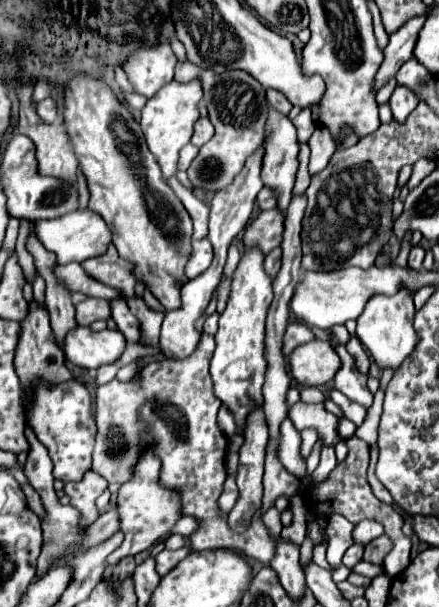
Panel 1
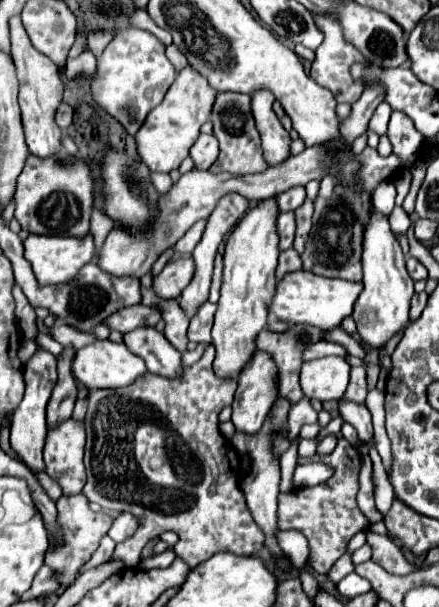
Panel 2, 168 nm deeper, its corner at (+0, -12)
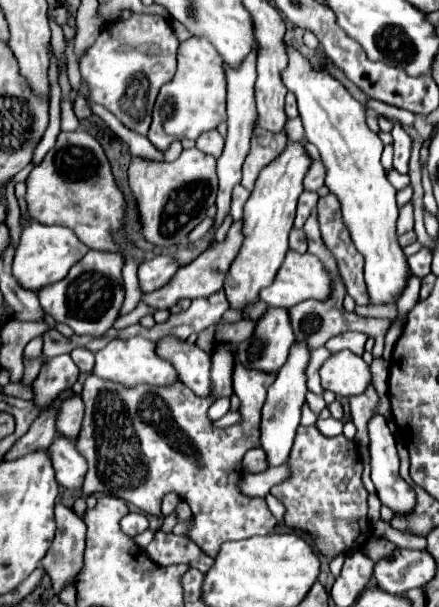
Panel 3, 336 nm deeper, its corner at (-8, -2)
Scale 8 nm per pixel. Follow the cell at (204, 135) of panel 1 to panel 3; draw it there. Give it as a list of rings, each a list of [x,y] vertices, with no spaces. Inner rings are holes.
[[[208,130],[208,132],[198,136],[196,148],[210,154],[210,156],[214,156],[214,158],[218,158],[224,150],[224,136],[218,130]]]

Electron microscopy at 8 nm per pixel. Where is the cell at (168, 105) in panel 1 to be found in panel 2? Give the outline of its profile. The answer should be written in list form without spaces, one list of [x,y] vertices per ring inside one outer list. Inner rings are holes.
[[[190,64],[178,72],[174,84],[166,92],[160,106],[156,106],[148,114],[146,122],[136,134],[138,154],[152,172],[170,172],[180,166],[180,162],[188,156],[190,146],[196,142],[196,136],[200,134],[200,126],[208,122],[216,96],[218,92],[208,84],[208,80],[204,80],[204,76],[192,72]]]

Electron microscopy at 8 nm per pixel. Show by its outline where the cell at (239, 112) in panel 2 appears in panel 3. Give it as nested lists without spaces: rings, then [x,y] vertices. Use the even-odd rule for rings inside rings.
[[[254,126],[252,134],[252,146],[244,162],[244,178],[242,186],[246,190],[254,188],[254,182],[264,166],[268,166],[272,160],[276,160],[286,146],[286,136],[284,134],[268,134],[268,130]]]

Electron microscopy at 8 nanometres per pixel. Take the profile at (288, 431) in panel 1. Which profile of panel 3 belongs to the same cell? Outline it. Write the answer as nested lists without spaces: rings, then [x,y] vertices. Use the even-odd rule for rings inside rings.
[[[334,418],[318,420],[318,422],[316,422],[316,428],[318,428],[324,436],[336,436],[336,434],[340,434],[340,432],[342,432],[342,426],[344,426],[344,422],[334,420]]]

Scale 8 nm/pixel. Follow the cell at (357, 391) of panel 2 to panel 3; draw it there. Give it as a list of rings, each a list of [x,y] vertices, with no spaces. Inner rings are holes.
[[[370,384],[362,394],[356,394],[350,398],[350,410],[352,410],[352,422],[356,426],[356,442],[360,446],[368,446],[368,430],[366,424],[370,416],[374,416],[374,408],[378,404],[378,394],[374,386]]]

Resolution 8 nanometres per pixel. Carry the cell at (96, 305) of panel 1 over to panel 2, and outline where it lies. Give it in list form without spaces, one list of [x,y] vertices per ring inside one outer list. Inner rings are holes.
[[[134,304],[128,308],[120,308],[118,312],[114,312],[106,324],[112,330],[118,330],[122,334],[132,332],[134,328],[140,326],[156,326],[162,320],[162,312],[158,308],[152,306],[144,306],[144,304]]]

